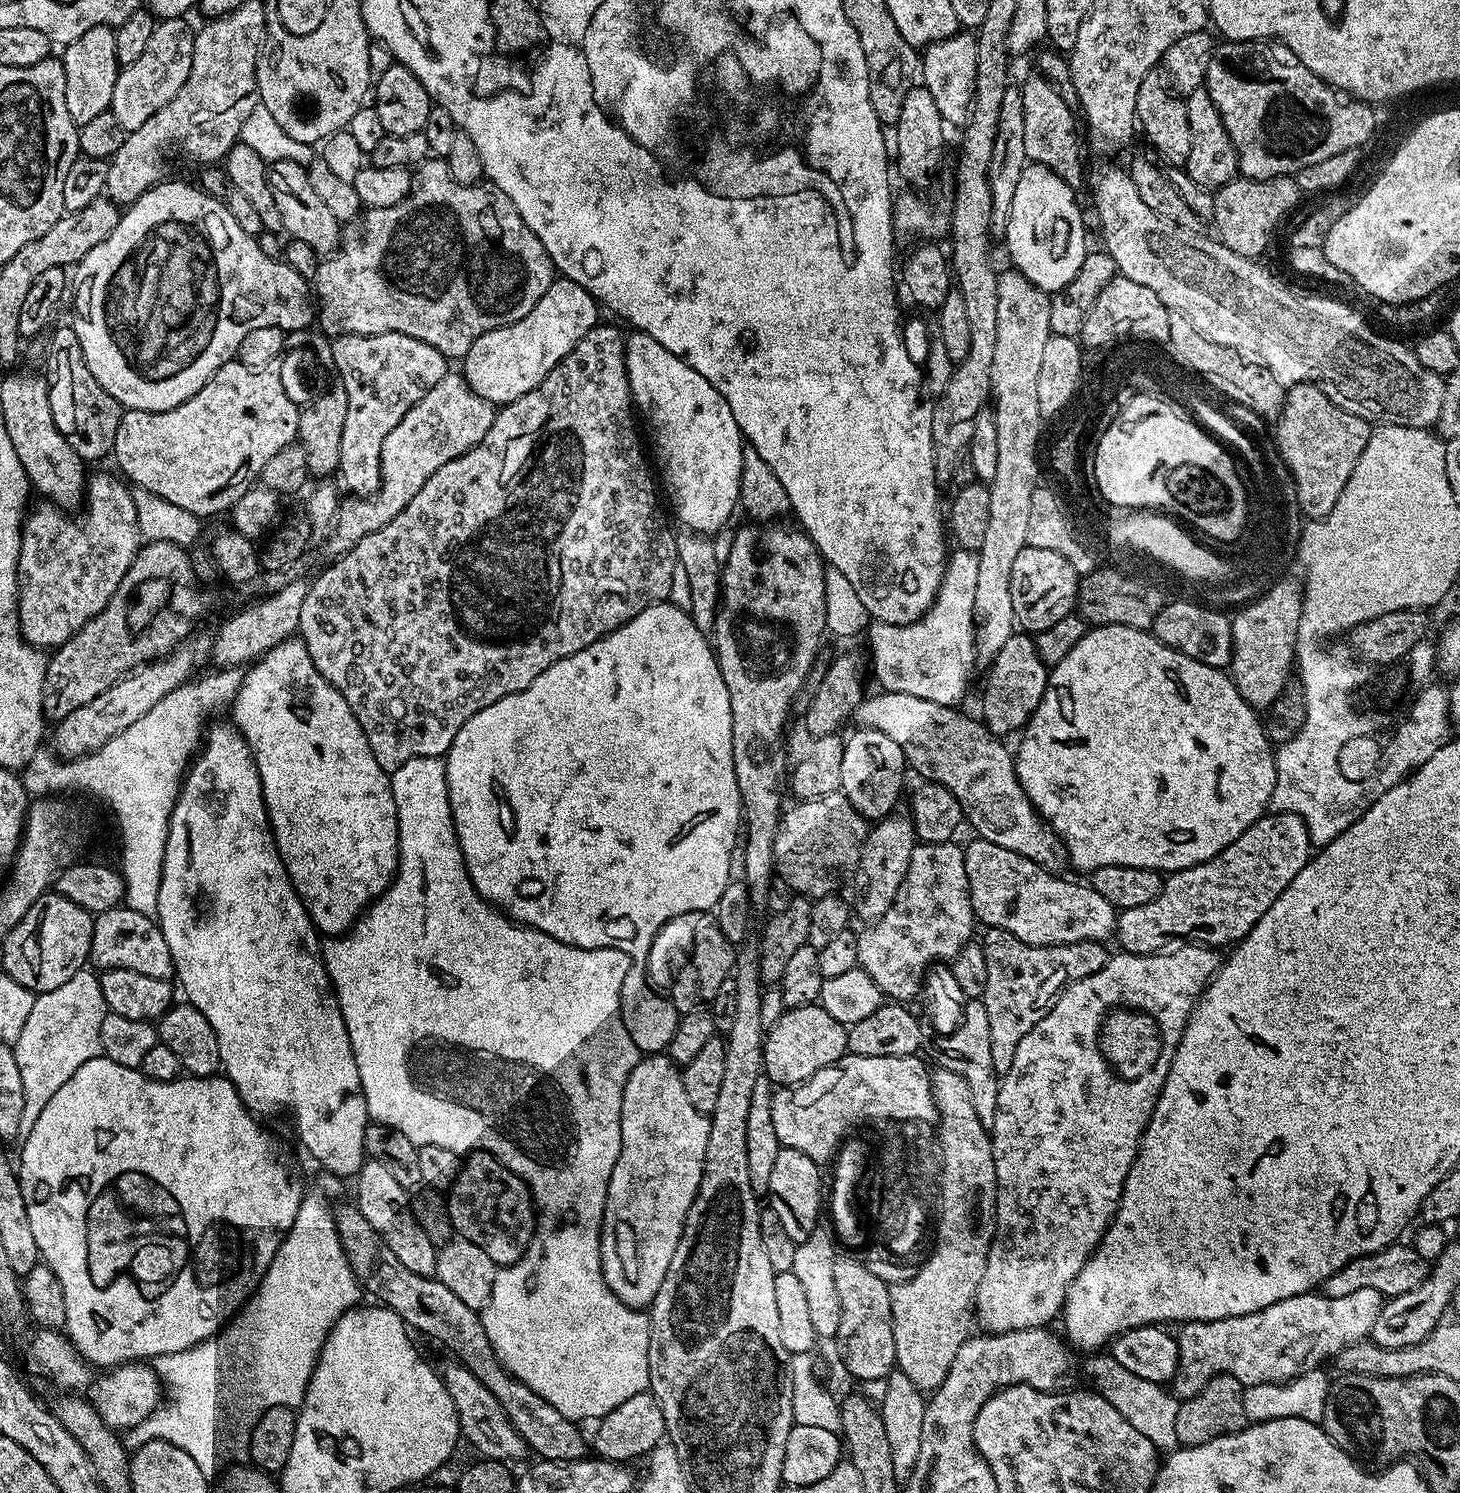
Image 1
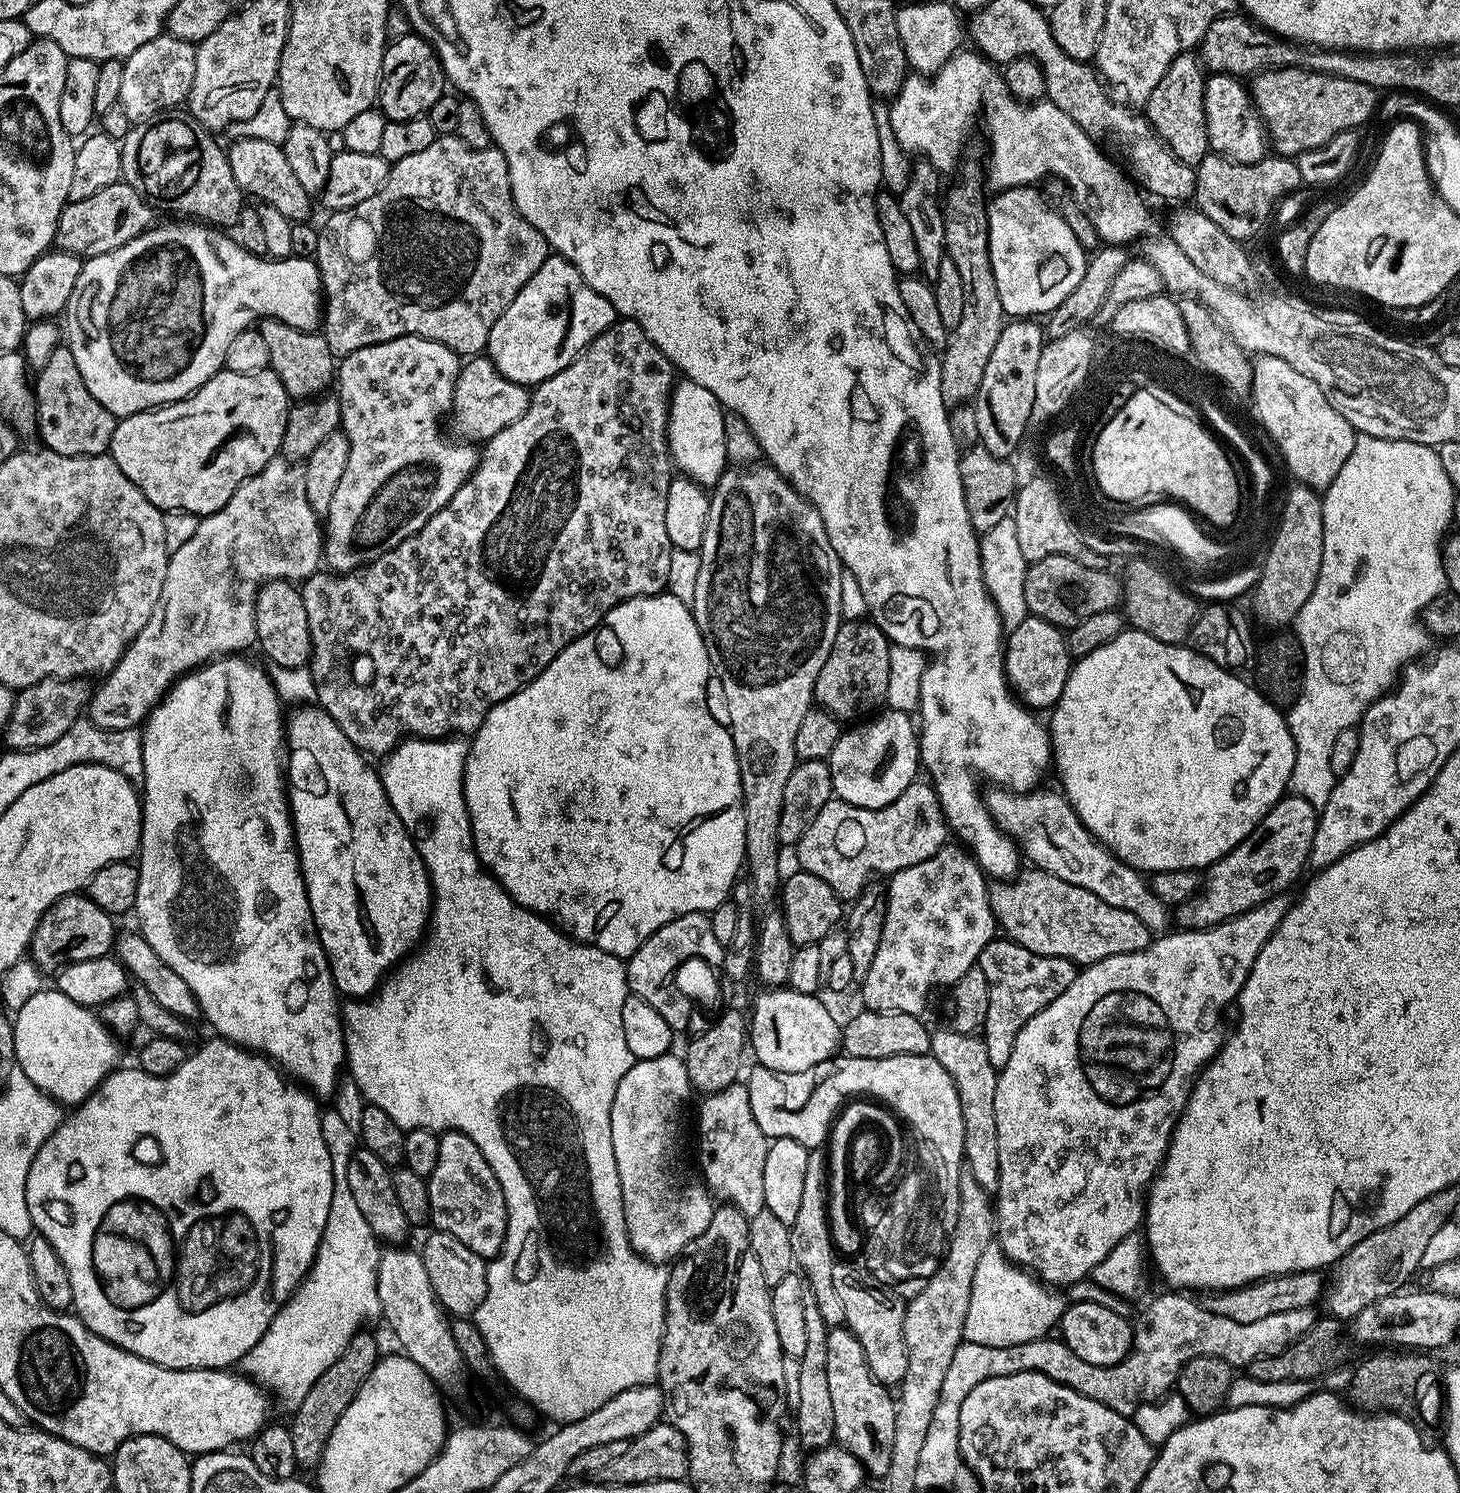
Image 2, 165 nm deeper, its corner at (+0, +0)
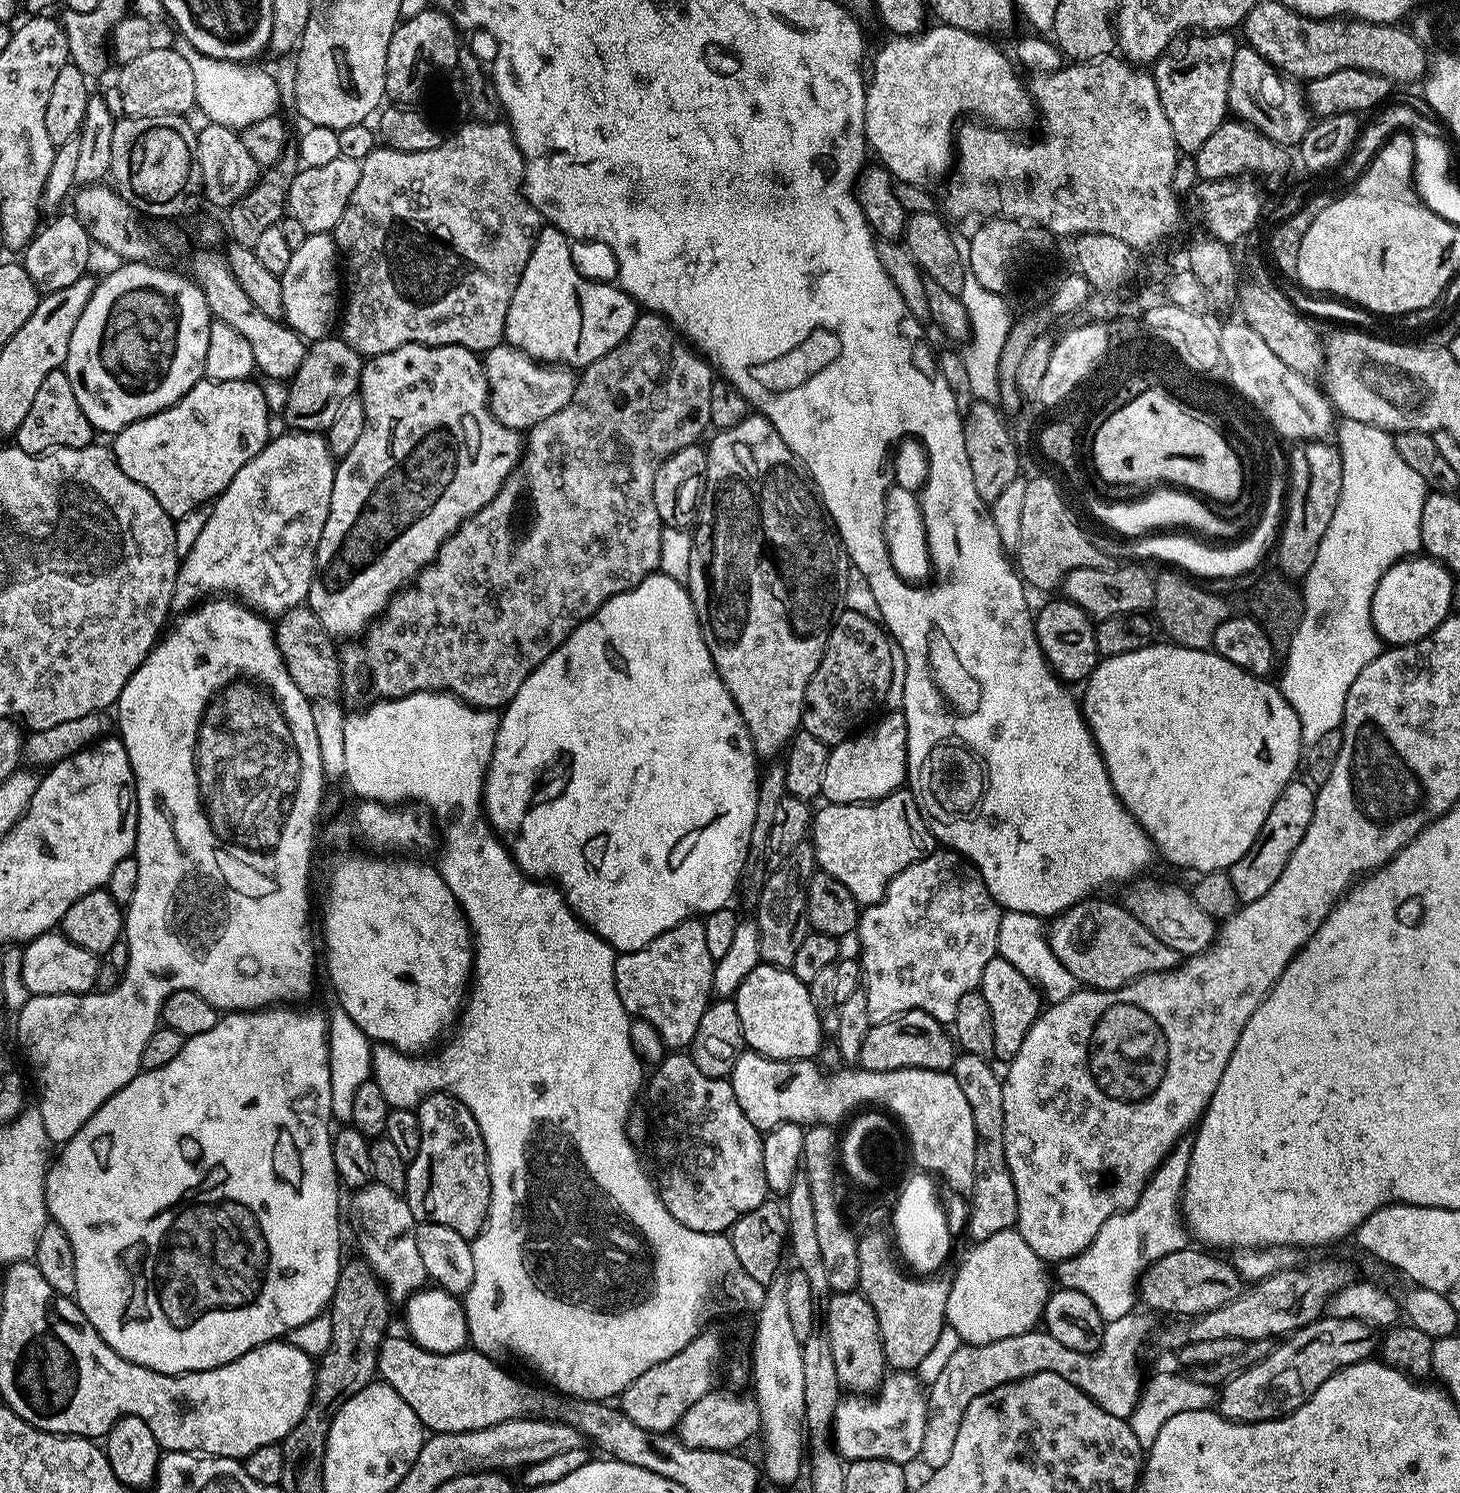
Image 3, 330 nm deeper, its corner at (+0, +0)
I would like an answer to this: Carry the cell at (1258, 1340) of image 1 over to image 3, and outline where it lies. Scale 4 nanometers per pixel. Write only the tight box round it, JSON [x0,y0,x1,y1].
[919,1314,1147,1470]

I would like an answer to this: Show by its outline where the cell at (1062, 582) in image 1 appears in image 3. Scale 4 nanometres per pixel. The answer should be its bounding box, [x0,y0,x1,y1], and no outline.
[1062,562,1156,621]

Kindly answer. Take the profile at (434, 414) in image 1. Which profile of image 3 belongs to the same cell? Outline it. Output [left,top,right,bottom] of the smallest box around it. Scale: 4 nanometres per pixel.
[482,342,578,430]

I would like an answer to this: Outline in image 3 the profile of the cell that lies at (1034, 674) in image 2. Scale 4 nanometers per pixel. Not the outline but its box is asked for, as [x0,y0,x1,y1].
[1034,598,1098,685]

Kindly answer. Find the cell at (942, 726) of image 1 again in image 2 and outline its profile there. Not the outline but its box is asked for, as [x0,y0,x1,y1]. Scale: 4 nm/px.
[983,786,1170,934]

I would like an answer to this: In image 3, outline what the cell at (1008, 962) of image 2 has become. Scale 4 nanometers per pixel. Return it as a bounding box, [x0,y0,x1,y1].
[978,954,1042,1062]

